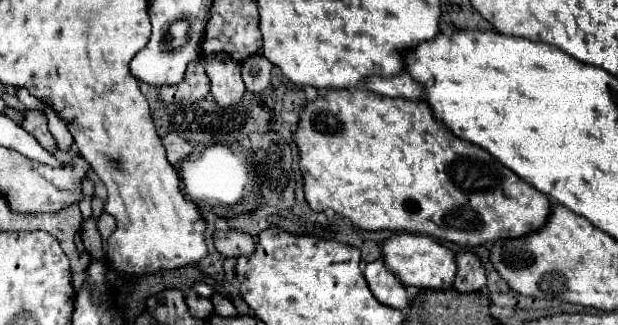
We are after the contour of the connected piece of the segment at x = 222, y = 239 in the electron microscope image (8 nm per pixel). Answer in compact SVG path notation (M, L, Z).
M217 230L213 234L213 240L215 240L215 248L225 258L239 258L255 252L255 240L239 230L227 230L227 232Z

